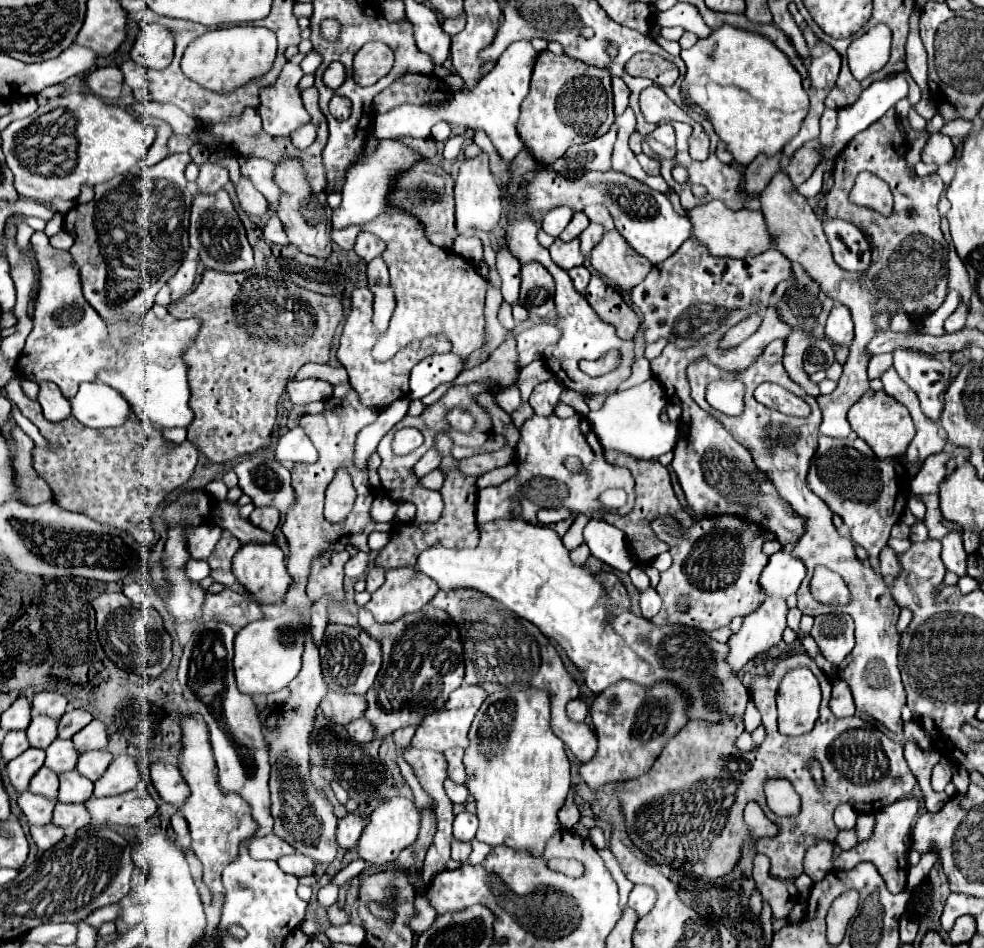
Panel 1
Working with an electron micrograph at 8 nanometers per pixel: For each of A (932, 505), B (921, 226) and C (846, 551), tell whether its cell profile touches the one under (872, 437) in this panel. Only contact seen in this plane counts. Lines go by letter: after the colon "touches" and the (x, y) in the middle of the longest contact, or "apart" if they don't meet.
A: apart
B: touches (851, 406)
C: apart

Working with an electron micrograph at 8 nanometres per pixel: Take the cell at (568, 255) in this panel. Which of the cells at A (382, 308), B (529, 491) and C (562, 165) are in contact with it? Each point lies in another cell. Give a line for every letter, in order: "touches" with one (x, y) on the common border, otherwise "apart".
A: apart
B: apart
C: apart

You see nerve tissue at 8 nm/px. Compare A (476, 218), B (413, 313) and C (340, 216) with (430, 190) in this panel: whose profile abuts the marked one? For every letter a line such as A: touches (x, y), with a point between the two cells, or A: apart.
A: touches (454, 208)
B: touches (421, 225)
C: touches (395, 181)

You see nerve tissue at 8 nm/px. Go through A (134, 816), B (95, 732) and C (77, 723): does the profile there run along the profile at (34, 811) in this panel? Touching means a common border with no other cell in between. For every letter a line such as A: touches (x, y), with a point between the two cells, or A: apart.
A: apart
B: apart
C: apart

